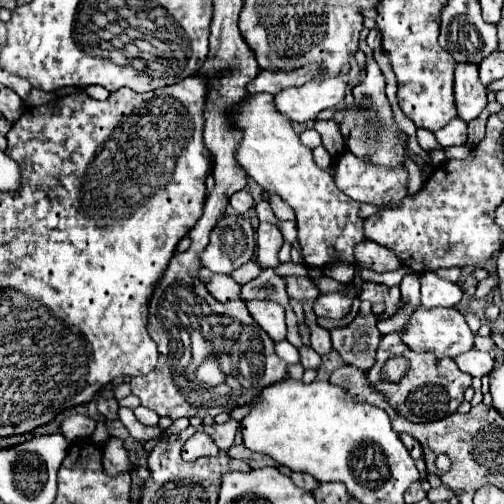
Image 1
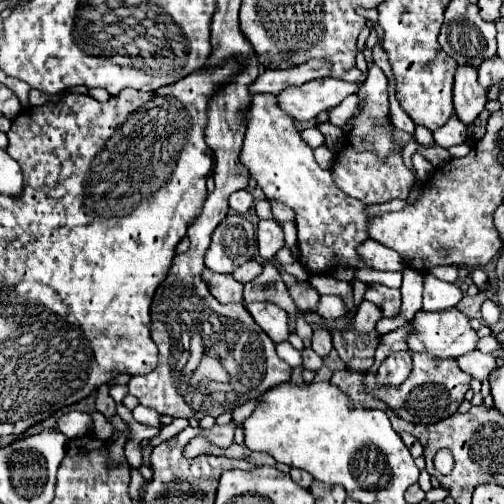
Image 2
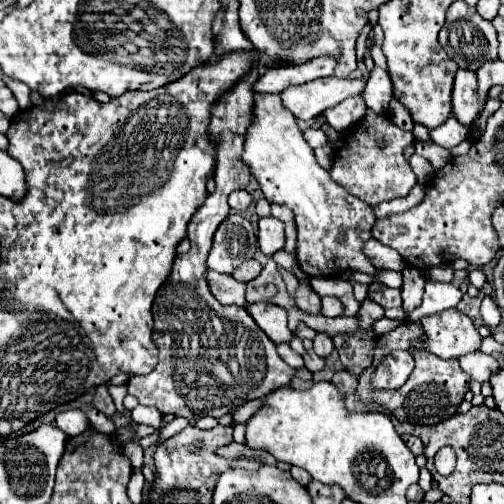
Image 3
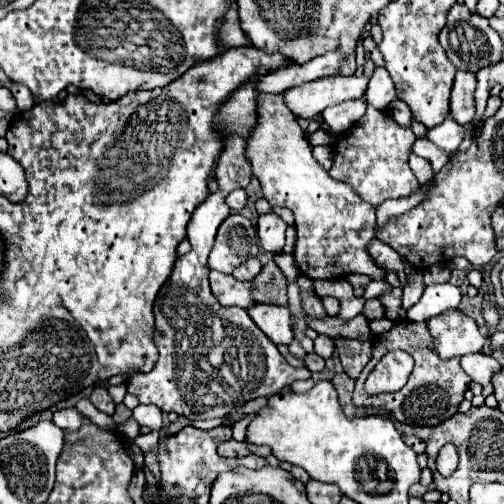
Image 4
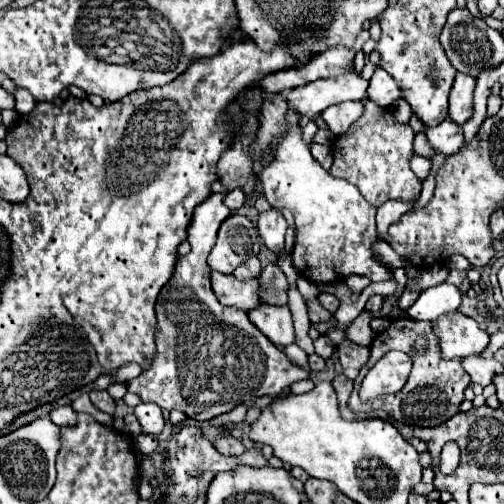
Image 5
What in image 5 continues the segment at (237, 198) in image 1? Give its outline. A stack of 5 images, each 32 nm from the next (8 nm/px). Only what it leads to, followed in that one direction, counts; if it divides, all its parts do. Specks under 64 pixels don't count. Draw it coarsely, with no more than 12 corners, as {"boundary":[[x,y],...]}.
{"boundary":[[232,190],[224,198],[232,212],[242,208],[246,202],[242,190]]}

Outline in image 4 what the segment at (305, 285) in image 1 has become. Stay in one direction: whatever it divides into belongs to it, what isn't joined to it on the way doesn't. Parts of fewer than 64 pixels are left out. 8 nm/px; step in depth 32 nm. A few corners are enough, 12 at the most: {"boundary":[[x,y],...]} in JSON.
{"boundary":[[300,292],[302,308],[312,318],[324,318],[326,312],[316,294]]}

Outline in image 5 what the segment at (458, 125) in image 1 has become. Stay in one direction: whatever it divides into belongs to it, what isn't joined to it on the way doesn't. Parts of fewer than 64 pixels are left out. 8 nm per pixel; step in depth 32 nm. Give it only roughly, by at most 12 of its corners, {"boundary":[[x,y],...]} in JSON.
{"boundary":[[450,118],[426,128],[438,152],[456,154],[464,144],[462,126]]}

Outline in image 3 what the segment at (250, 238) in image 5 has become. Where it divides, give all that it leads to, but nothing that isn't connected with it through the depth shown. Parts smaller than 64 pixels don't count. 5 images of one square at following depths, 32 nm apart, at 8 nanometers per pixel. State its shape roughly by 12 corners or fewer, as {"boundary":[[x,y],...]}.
{"boundary":[[230,214],[214,234],[206,264],[232,274],[254,258],[252,224]]}

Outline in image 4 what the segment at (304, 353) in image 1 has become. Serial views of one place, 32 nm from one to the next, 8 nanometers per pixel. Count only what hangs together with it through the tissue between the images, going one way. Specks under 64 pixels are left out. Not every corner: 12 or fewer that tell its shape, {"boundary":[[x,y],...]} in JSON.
{"boundary":[[306,354],[304,364],[310,372],[324,370],[324,358]]}

